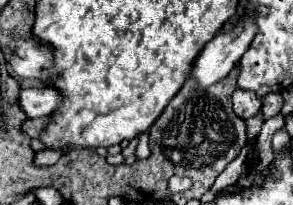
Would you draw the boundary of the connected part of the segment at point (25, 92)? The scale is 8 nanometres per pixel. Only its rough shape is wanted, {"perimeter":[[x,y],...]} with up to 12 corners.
{"perimeter":[[52,87],[20,89],[30,119],[50,115],[60,95]]}

